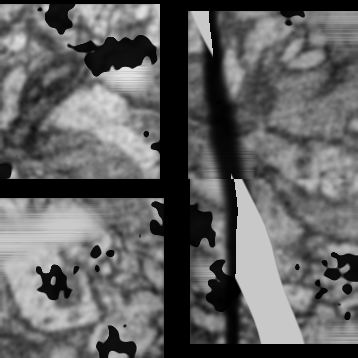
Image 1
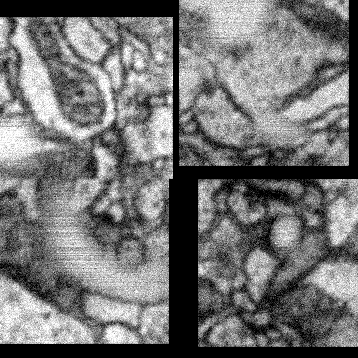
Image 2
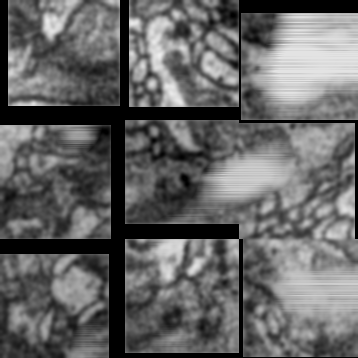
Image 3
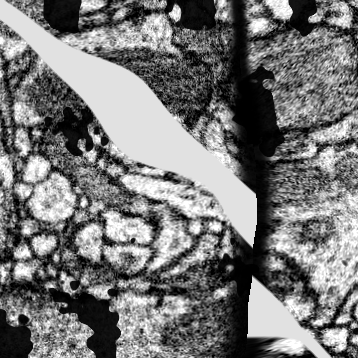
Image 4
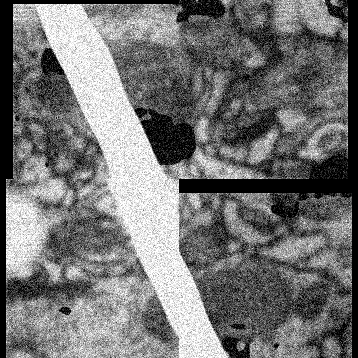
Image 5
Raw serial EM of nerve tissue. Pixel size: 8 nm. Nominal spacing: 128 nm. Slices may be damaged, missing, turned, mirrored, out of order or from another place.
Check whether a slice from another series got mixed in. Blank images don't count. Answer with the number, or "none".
none

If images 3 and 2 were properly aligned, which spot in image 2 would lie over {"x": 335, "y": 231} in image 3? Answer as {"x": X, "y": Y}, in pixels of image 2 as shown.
{"x": 330, "y": 155}

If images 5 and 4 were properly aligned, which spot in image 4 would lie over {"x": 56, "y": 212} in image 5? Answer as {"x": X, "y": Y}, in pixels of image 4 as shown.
{"x": 78, "y": 216}

